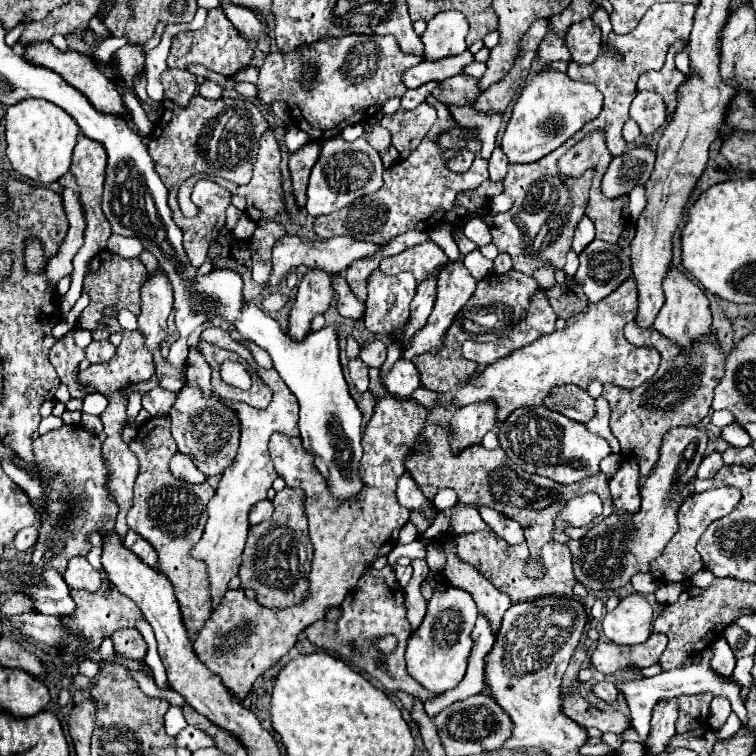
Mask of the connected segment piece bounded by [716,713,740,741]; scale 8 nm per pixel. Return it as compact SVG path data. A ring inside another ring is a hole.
M732 713L723 728L716 732L716 739L718 739L718 741L722 741L722 739L724 739L724 741L726 741L726 739L732 739L732 737L736 735L736 731L739 729L740 719L738 719L738 717Z

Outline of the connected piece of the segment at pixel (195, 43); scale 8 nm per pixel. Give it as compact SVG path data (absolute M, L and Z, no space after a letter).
M210 9L206 17L206 25L198 31L184 31L176 33L172 37L172 47L168 55L168 67L184 69L190 63L200 63L204 67L210 67L214 73L220 73L224 77L234 77L240 69L248 67L254 57L254 51L250 49L246 37L234 29L234 25L226 19L226 15L220 9Z

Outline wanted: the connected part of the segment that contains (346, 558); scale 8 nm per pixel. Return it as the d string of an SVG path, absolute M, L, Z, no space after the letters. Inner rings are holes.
M390 395L378 399L374 415L364 429L364 457L360 475L364 489L360 499L338 503L330 497L324 477L316 471L312 457L304 451L300 437L272 435L270 455L278 475L288 487L300 487L306 493L306 517L310 523L310 541L314 545L312 569L308 573L308 597L300 605L288 609L264 609L258 601L248 599L242 589L226 591L220 607L210 615L194 641L198 659L216 673L224 687L236 697L244 699L252 683L284 657L294 645L304 627L326 617L326 611L340 607L348 591L368 571L376 557L386 555L398 543L400 529L408 523L410 511L396 501L396 481L406 471L404 455L416 445L420 431L426 425L426 409L416 401L398 401Z

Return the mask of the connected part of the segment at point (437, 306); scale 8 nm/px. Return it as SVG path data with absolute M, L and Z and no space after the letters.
M462 259L458 261L450 261L436 277L436 301L434 301L434 309L426 321L426 325L412 337L412 343L408 349L404 349L404 359L412 359L416 355L422 355L426 351L438 351L442 347L442 337L448 331L448 327L452 325L454 317L458 315L458 311L466 305L466 301L472 297L474 289L476 289L476 279L468 273L468 269L464 269Z

